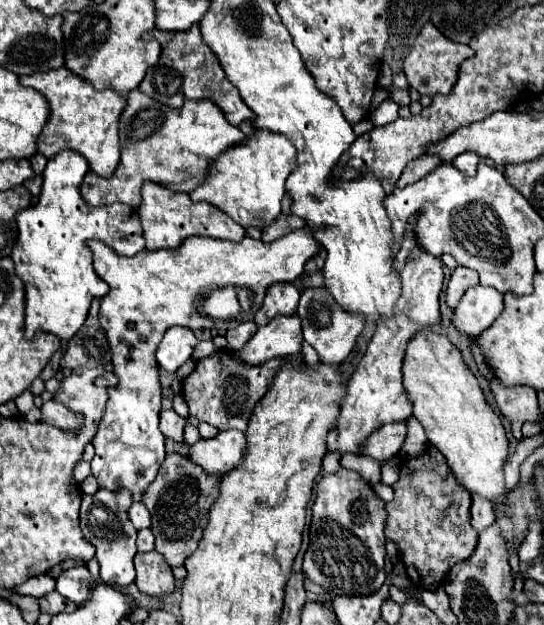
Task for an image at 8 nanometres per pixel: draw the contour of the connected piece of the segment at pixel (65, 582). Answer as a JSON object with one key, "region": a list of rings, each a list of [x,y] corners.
{"region":[[[85,565],[65,569],[57,577],[57,591],[77,605],[81,605],[83,601],[89,599],[91,591],[93,591],[93,585],[95,585],[95,579],[91,577],[91,573]]]}

